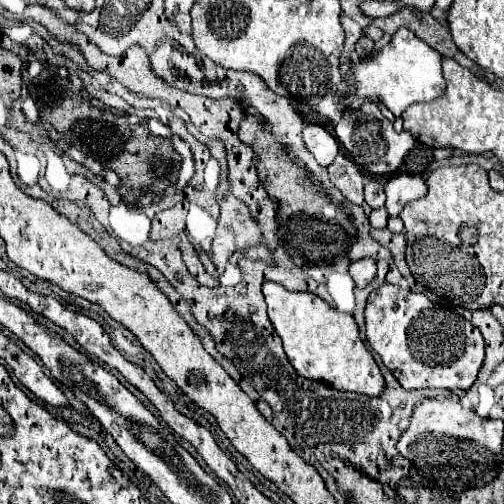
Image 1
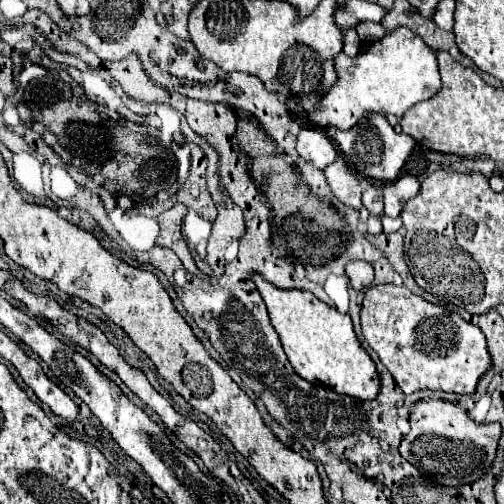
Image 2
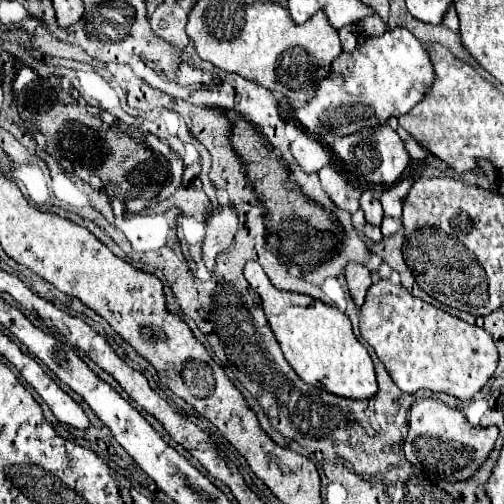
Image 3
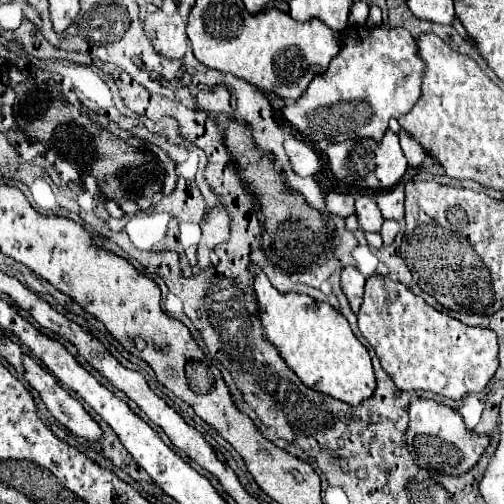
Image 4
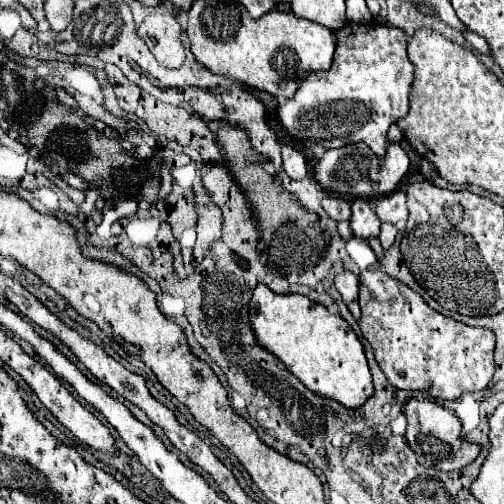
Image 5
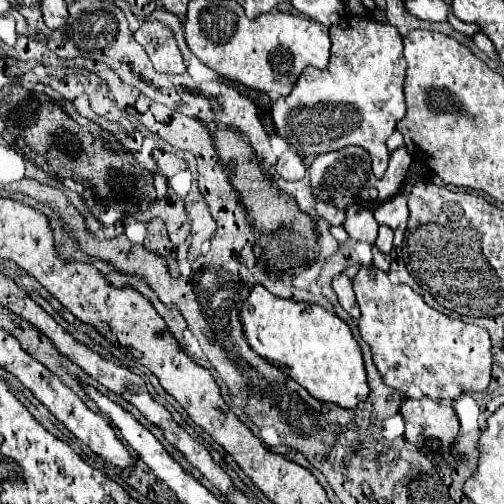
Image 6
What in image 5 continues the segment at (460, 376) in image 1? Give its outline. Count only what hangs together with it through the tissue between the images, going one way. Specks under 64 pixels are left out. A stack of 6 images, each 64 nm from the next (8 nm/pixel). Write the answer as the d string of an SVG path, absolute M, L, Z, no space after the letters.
M372 268L360 272L360 308L362 318L358 322L362 336L374 350L374 358L378 360L380 370L384 372L386 380L398 390L420 390L428 392L434 398L456 400L464 392L478 392L484 390L494 374L494 336L486 328L474 328L462 324L450 316L444 316L430 308L424 298L408 288L406 284L390 278L384 270Z

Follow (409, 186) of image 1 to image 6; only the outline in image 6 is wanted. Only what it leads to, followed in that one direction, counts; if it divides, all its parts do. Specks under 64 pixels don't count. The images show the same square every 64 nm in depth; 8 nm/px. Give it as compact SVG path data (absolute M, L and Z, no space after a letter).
M396 194L390 200L384 200L384 204L378 204L374 210L374 218L378 224L384 224L392 230L396 230L400 224L408 220L408 208L406 208L406 196Z

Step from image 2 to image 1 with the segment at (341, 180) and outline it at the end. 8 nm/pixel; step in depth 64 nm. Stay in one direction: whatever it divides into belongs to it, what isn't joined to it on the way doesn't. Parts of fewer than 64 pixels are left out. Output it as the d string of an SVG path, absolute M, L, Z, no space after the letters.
M338 154L336 160L328 166L328 176L348 202L358 206L364 204L364 178L360 170L352 164L352 160L348 160L344 154Z

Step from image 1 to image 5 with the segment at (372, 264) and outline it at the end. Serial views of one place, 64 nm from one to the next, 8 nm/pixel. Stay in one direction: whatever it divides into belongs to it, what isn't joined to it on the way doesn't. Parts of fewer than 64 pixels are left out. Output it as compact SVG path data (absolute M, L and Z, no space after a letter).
M342 270L340 274L336 274L334 278L334 286L342 296L342 302L348 306L348 310L352 312L352 316L358 320L360 318L360 306L358 306L358 276Z

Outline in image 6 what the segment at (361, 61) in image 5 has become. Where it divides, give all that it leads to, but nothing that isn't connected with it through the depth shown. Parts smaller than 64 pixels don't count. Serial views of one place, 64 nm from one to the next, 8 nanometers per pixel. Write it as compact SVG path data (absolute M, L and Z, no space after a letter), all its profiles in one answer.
M344 14L336 26L330 28L330 62L328 68L304 68L296 80L296 86L288 96L280 96L270 106L270 116L276 126L276 134L284 138L292 150L302 158L318 156L324 152L340 150L344 146L360 146L372 158L372 172L376 178L382 178L388 166L388 148L386 140L394 132L396 122L404 118L404 56L402 56L402 36L388 22L376 22L370 16Z

